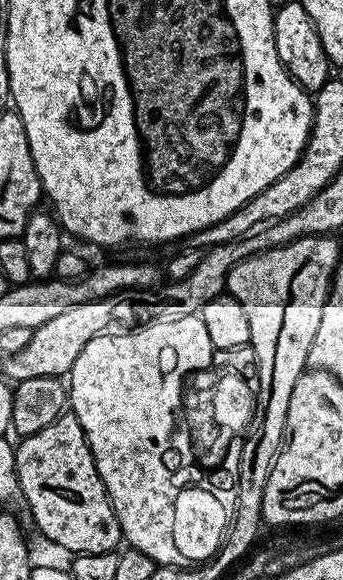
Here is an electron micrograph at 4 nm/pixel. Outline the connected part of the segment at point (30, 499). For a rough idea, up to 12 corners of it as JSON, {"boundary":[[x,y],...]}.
{"boundary":[[79,418],[16,445],[25,504],[69,554],[123,540]]}

